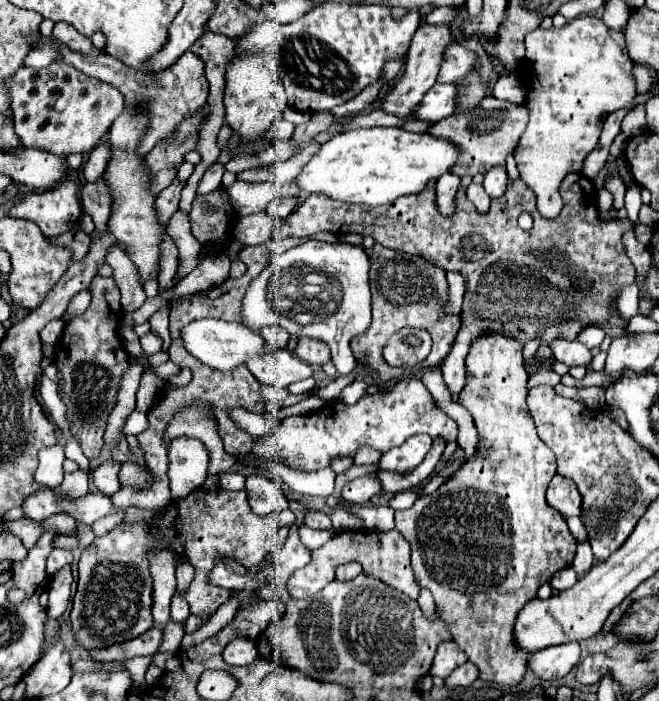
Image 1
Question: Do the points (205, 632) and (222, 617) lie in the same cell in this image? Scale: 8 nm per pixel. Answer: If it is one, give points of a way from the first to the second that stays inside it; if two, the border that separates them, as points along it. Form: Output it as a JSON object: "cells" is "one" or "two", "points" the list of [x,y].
{"cells":"one","points":[[214,626]]}

